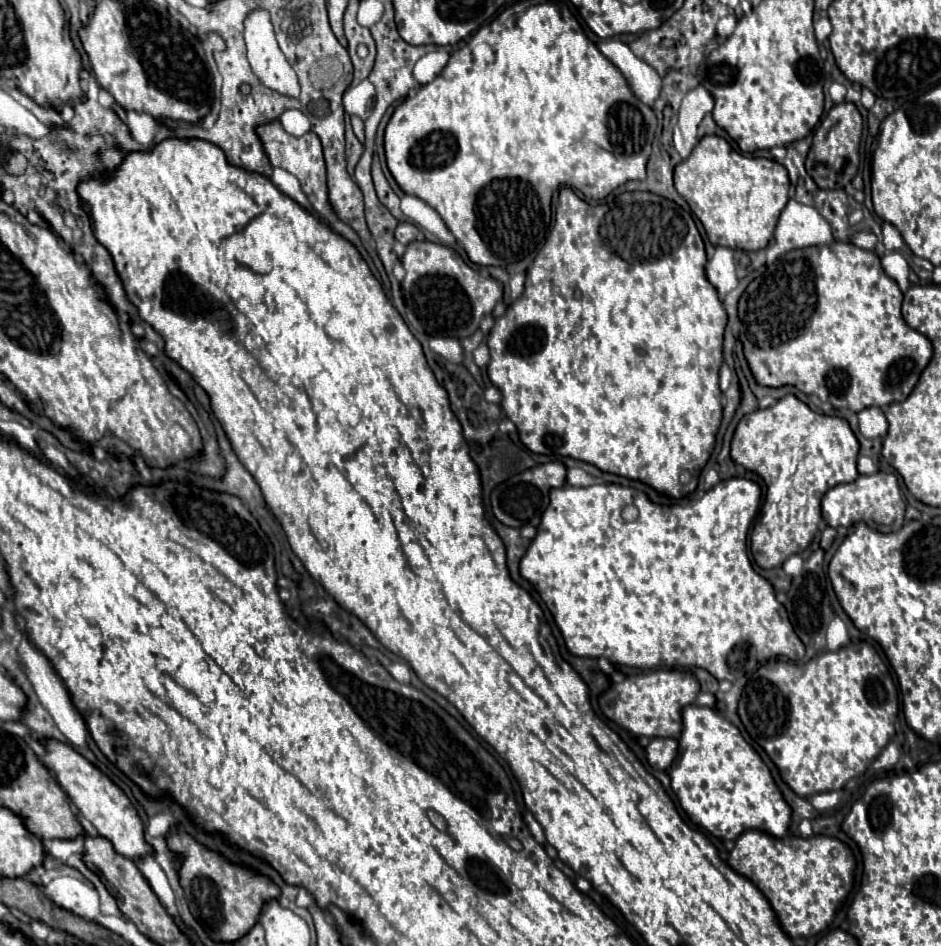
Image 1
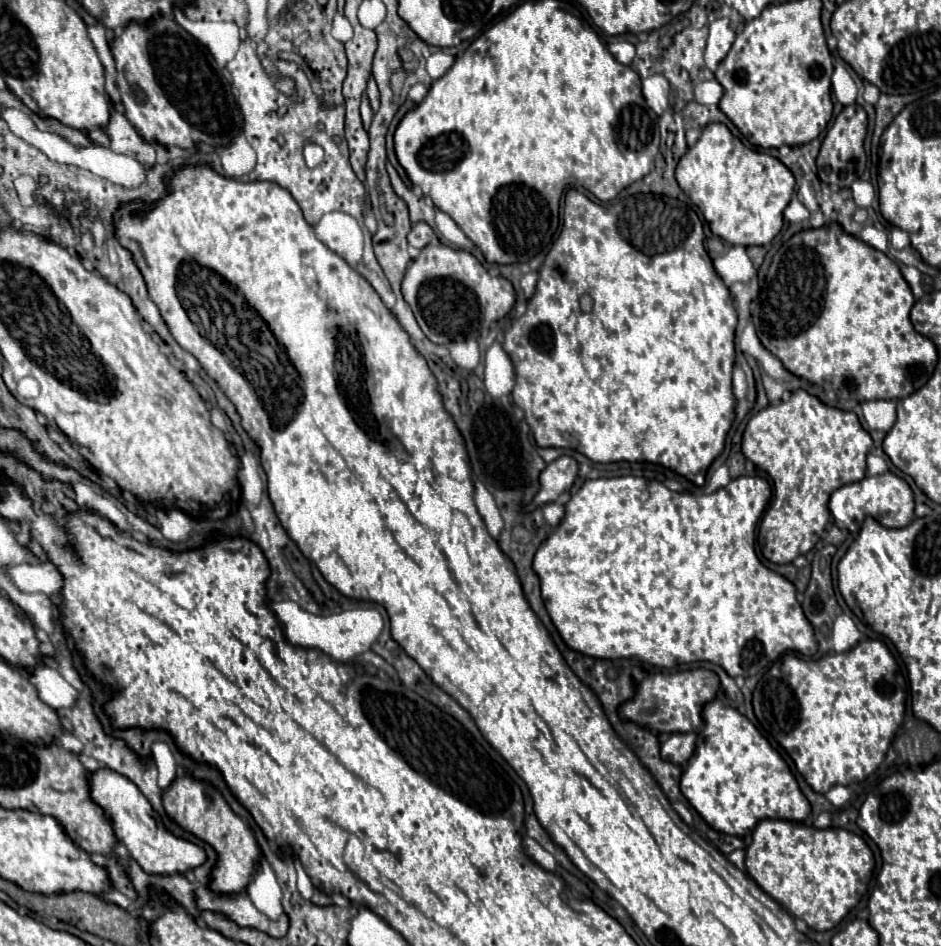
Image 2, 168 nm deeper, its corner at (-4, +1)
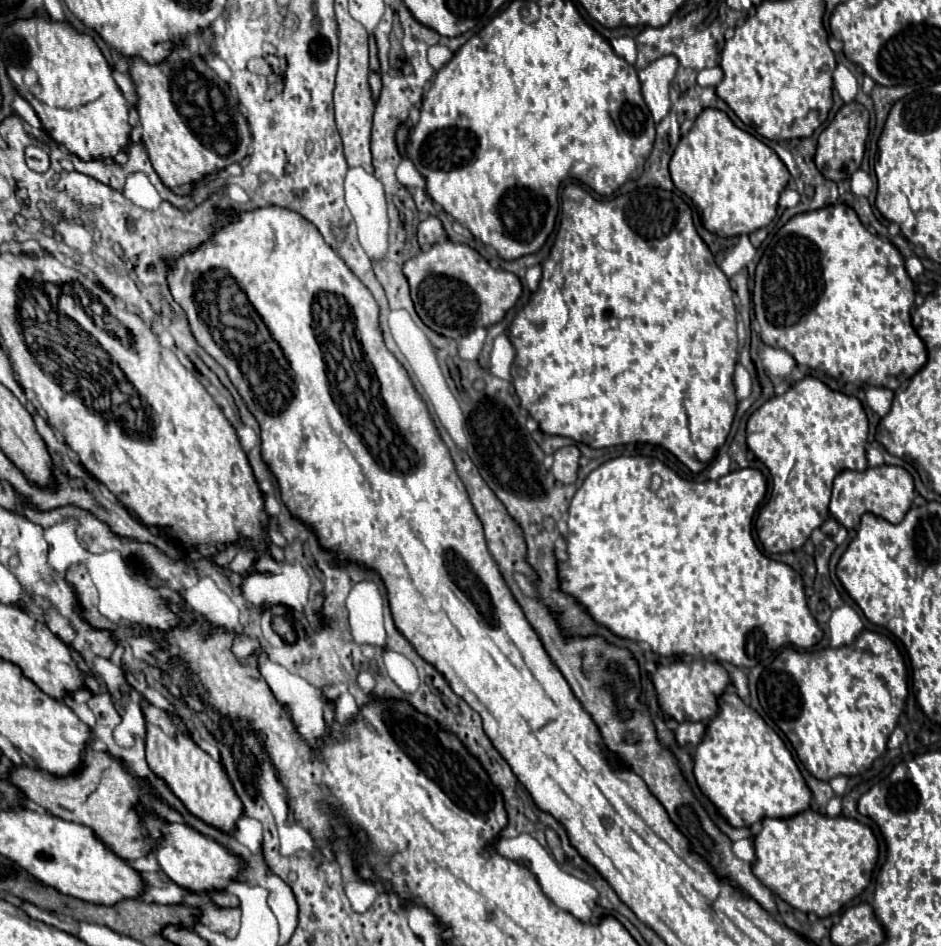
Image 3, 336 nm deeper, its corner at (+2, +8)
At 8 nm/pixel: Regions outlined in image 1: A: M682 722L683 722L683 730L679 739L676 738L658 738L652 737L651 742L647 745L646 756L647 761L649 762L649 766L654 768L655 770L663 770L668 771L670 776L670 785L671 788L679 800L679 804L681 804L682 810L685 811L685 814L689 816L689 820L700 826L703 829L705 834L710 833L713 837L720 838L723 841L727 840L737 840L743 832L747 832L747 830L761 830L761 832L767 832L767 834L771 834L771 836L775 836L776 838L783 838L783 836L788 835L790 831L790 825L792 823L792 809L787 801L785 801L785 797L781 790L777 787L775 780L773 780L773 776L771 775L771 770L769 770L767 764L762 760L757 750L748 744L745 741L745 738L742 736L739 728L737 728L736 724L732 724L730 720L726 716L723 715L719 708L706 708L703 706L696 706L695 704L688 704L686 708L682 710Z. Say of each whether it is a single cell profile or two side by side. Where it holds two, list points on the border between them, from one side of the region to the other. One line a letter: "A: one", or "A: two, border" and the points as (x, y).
A: two, border (678, 739), (676, 755), (667, 768), (668, 770)

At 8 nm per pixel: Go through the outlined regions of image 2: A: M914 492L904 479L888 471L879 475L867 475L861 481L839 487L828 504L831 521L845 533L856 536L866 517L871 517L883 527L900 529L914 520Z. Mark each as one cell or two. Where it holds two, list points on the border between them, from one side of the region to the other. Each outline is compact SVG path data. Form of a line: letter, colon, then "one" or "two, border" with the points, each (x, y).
A: one

